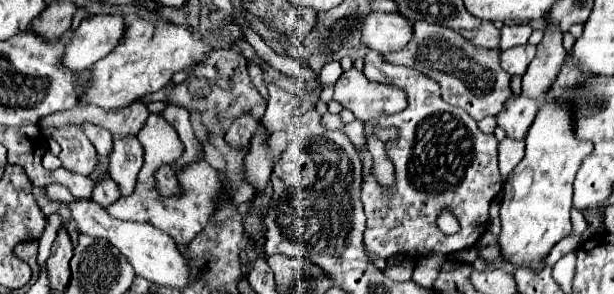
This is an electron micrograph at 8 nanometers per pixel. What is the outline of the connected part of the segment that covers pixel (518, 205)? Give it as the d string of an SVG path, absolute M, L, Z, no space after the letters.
M545 103L539 109L525 141L525 157L511 171L505 183L507 197L501 205L499 251L503 261L509 261L515 267L541 271L541 263L549 255L553 245L571 235L569 211L573 197L573 179L581 161L591 153L593 145L589 141L575 139L571 109L565 109L565 103Z

